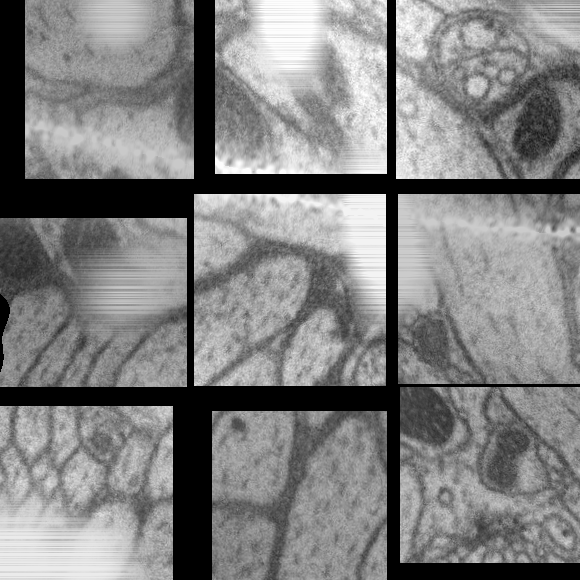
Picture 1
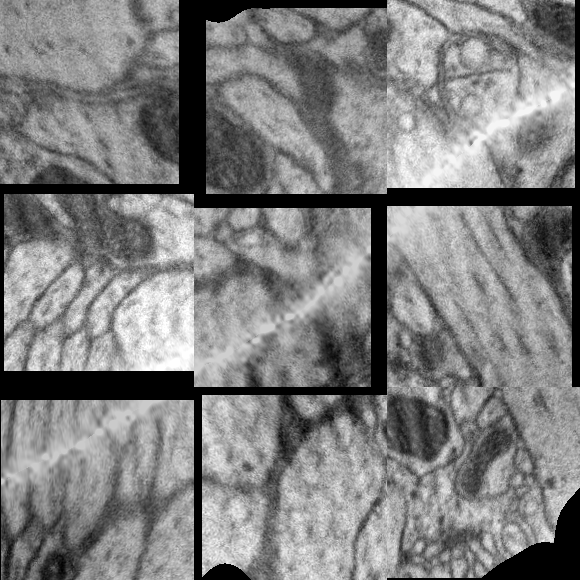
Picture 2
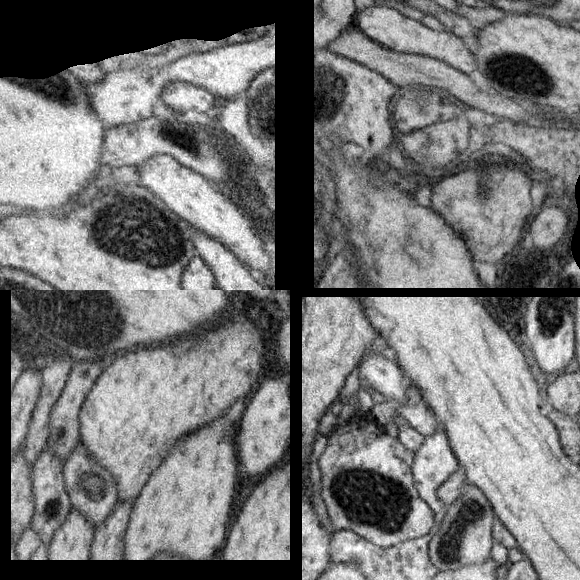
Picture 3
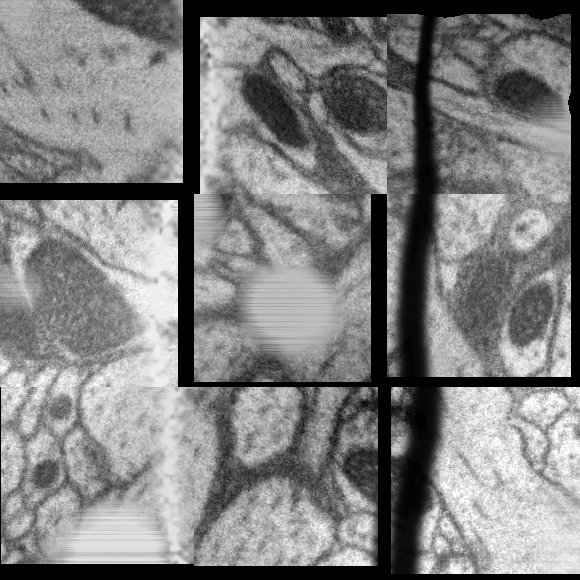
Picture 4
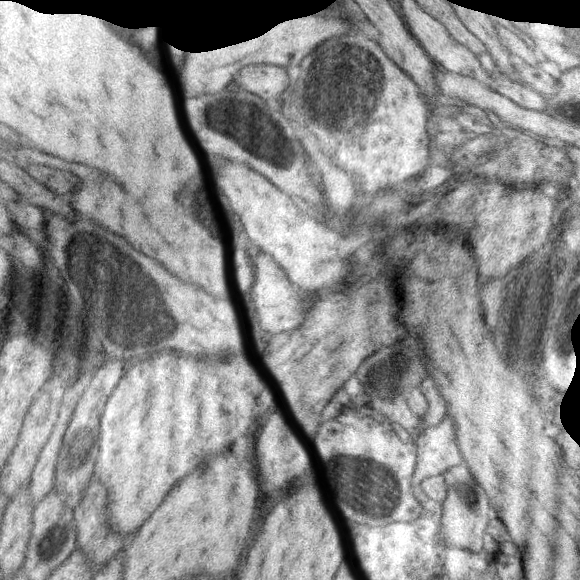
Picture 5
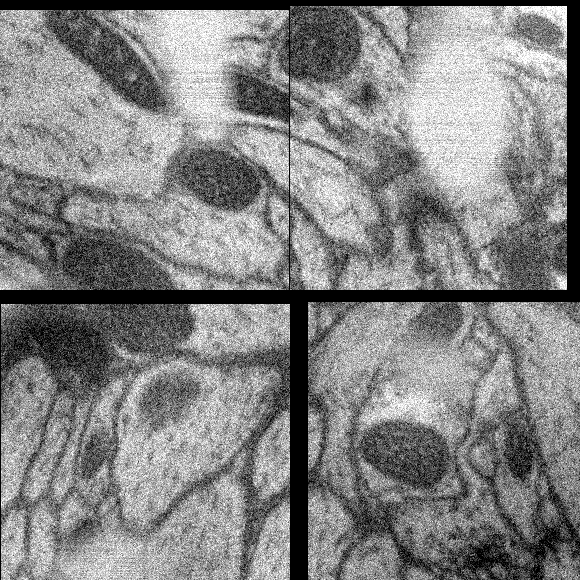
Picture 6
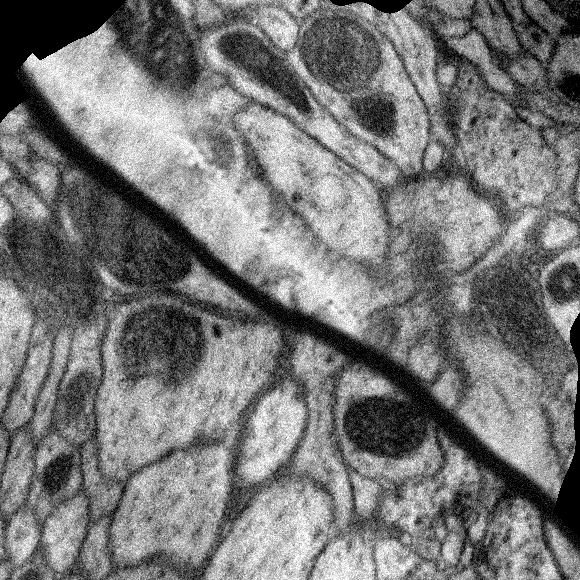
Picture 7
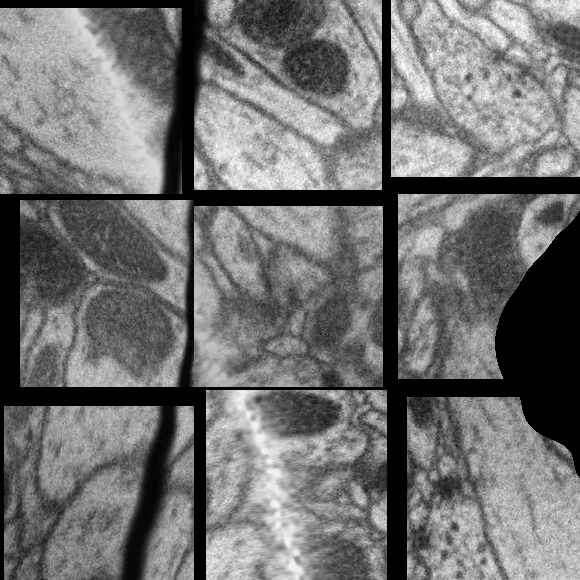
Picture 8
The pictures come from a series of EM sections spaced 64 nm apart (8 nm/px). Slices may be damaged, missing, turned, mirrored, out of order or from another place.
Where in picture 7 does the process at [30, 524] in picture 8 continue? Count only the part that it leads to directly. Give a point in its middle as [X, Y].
[105, 496]

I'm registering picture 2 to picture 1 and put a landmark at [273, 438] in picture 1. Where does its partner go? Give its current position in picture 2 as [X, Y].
[258, 403]

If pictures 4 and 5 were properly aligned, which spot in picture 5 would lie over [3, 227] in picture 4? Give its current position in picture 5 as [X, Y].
[33, 215]

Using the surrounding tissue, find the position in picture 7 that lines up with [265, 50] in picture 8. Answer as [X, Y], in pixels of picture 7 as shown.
[323, 88]

